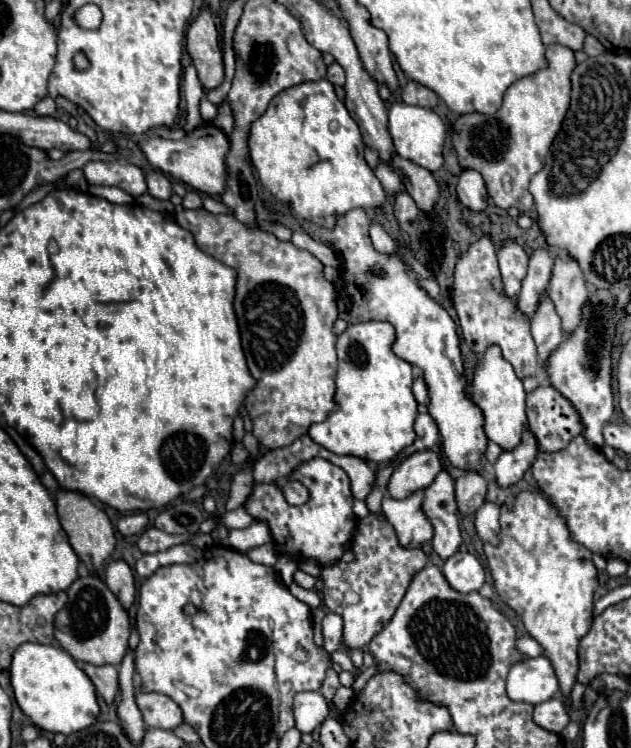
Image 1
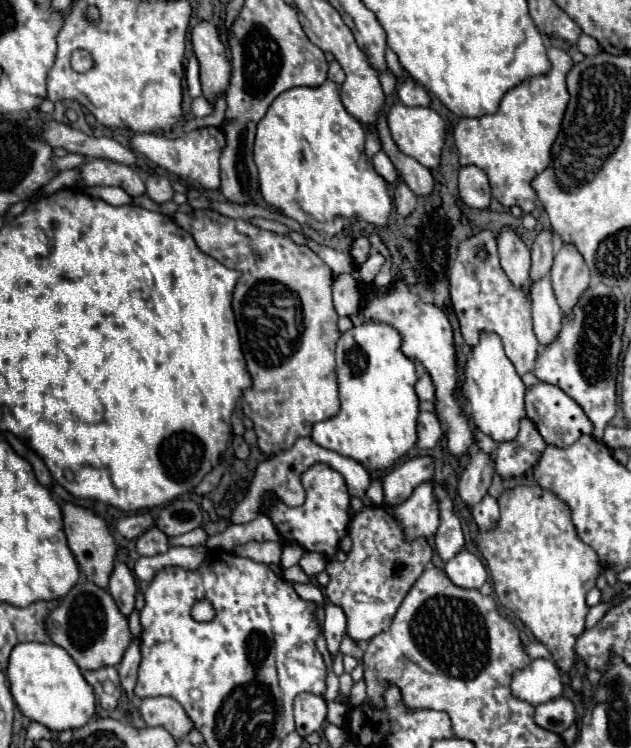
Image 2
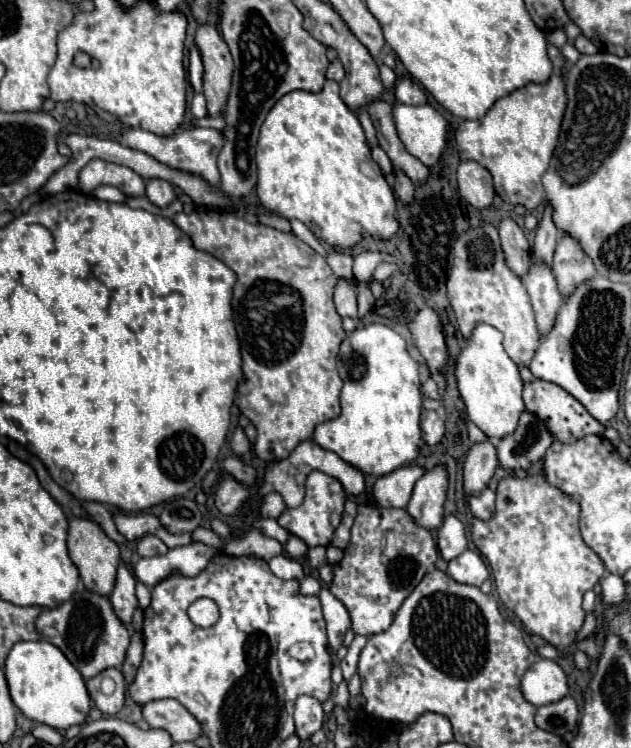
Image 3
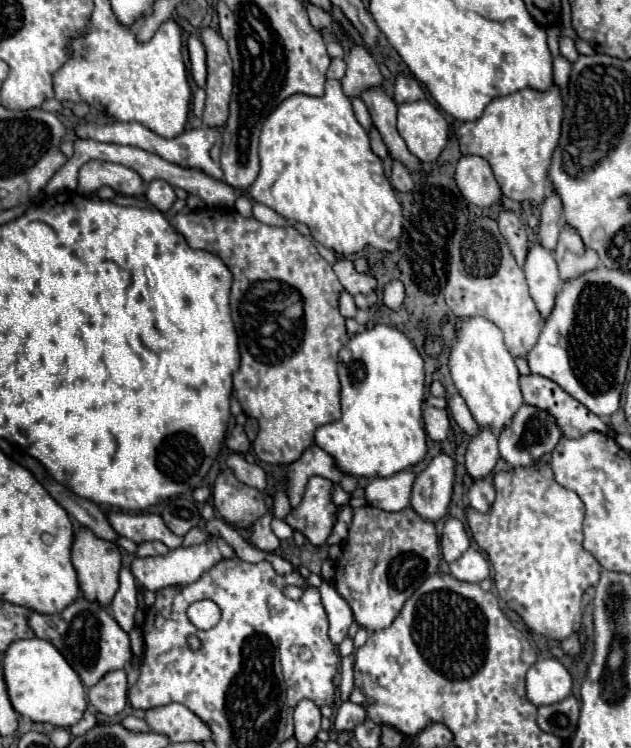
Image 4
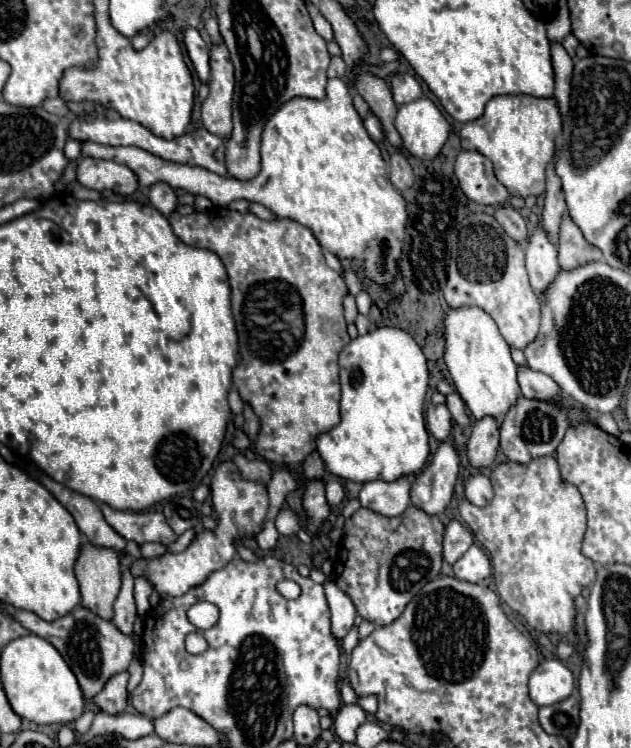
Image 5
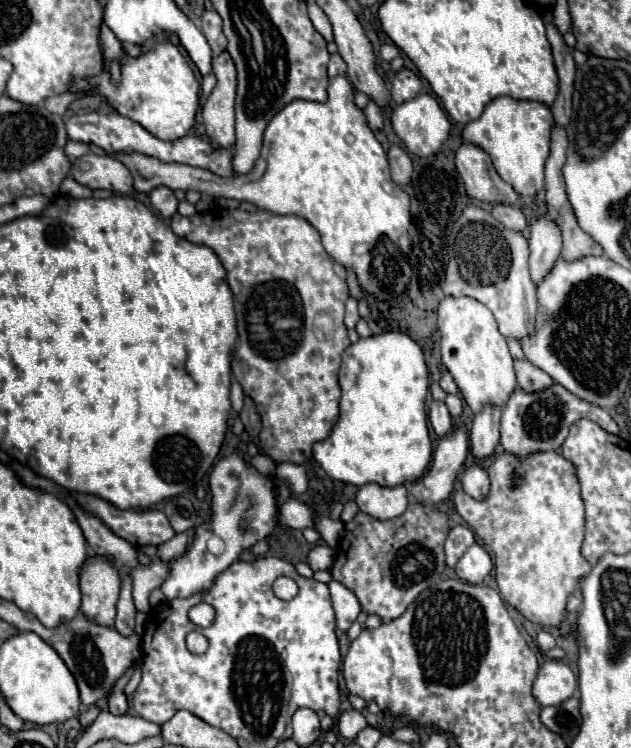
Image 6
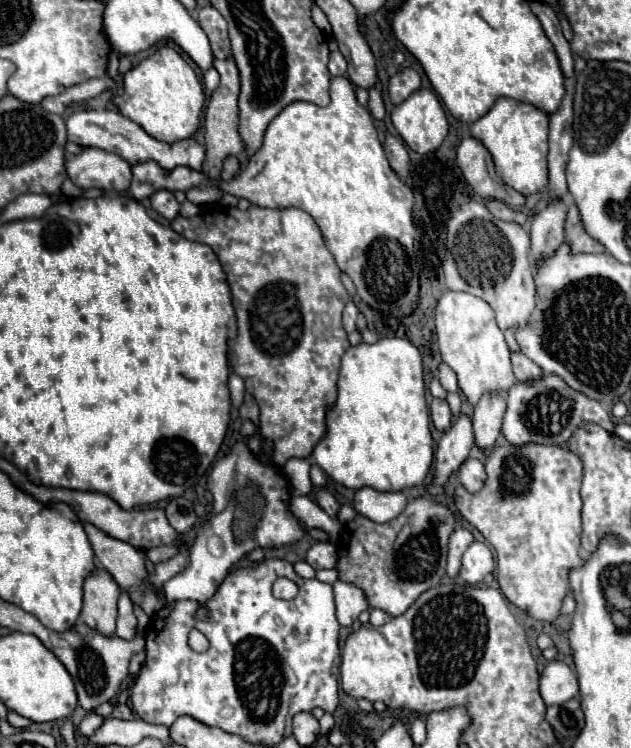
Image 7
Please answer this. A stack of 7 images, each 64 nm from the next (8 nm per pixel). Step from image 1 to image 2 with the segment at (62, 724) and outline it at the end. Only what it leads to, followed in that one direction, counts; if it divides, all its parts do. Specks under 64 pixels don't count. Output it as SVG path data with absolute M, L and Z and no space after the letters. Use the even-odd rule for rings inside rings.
M22 642L14 646L6 678L20 712L34 722L44 724L48 730L76 730L96 714L96 698L92 686L84 680L80 668L68 656L68 652L52 642Z

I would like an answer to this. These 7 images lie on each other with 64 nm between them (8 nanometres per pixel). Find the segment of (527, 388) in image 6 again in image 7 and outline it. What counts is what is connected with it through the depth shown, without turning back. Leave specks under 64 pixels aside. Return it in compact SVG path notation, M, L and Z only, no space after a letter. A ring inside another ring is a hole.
M512 354L512 368L514 368L514 376L516 376L518 382L540 380L540 376L542 376L542 368L536 366L524 354Z

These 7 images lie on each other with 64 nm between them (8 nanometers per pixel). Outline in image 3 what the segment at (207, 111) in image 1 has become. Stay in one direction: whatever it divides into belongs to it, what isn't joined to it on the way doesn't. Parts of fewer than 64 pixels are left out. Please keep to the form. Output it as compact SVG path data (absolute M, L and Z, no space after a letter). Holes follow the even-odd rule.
M196 94L196 96L194 96L190 110L192 110L192 114L194 114L196 118L204 118L204 116L208 116L208 110L206 110L206 100L204 100L204 96L202 96L202 94Z

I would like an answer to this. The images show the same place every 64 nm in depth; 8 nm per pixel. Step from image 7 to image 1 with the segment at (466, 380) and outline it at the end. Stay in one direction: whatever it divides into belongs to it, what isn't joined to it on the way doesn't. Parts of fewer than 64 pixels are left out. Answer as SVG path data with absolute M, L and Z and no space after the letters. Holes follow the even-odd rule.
M490 346L480 358L472 380L472 400L484 414L484 432L488 440L496 442L502 450L516 448L526 428L526 392L522 388L522 382L514 374L514 368L502 358L498 346Z

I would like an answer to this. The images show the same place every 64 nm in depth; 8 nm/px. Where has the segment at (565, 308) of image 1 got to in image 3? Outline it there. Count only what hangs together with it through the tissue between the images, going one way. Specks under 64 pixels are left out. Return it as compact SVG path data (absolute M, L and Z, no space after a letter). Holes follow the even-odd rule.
M564 234L554 254L552 272L558 282L558 292L564 298L576 290L576 284L584 284L584 280L590 280L596 270L592 260L578 246L578 242Z

